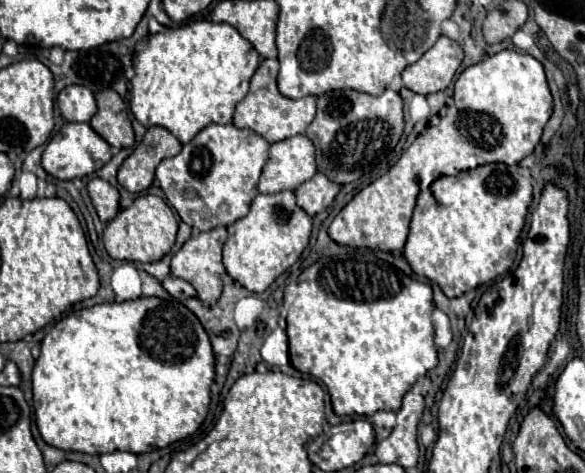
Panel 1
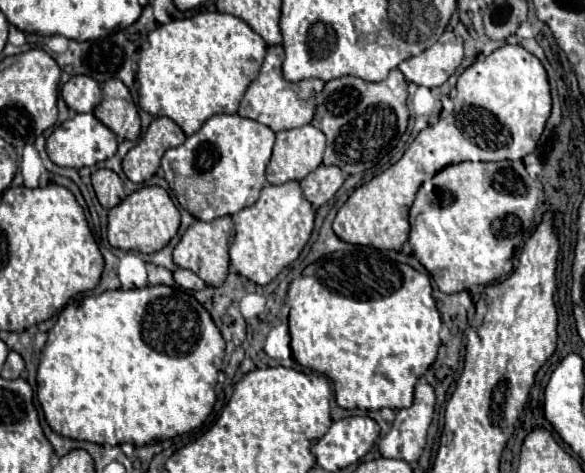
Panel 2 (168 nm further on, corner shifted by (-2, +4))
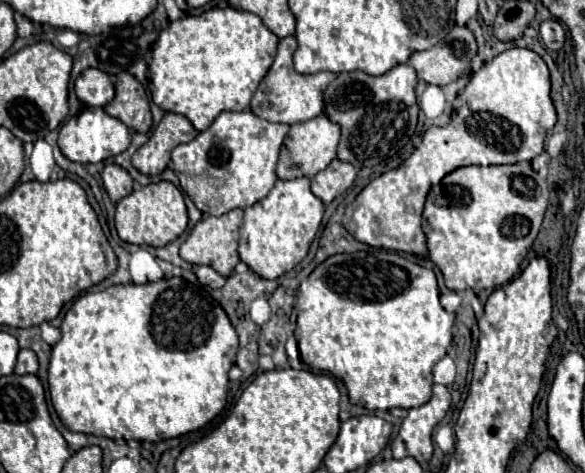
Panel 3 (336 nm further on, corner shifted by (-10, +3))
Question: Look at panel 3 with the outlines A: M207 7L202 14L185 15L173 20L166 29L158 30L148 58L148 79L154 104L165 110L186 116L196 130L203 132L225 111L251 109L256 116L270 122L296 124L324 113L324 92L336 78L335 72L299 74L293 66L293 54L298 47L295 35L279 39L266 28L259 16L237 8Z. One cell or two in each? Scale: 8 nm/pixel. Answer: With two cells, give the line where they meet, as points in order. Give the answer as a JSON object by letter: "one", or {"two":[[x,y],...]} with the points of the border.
{"A":{"two":[[279,39],[272,63],[253,93],[249,108]]}}

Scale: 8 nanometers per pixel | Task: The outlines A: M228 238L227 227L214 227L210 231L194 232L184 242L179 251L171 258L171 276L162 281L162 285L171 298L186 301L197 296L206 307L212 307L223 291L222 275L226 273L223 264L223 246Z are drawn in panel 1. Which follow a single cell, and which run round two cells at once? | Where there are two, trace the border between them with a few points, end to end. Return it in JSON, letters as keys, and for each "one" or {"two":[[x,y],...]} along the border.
{"A":{"two":[[171,276],[177,276],[186,280],[197,295]]}}

